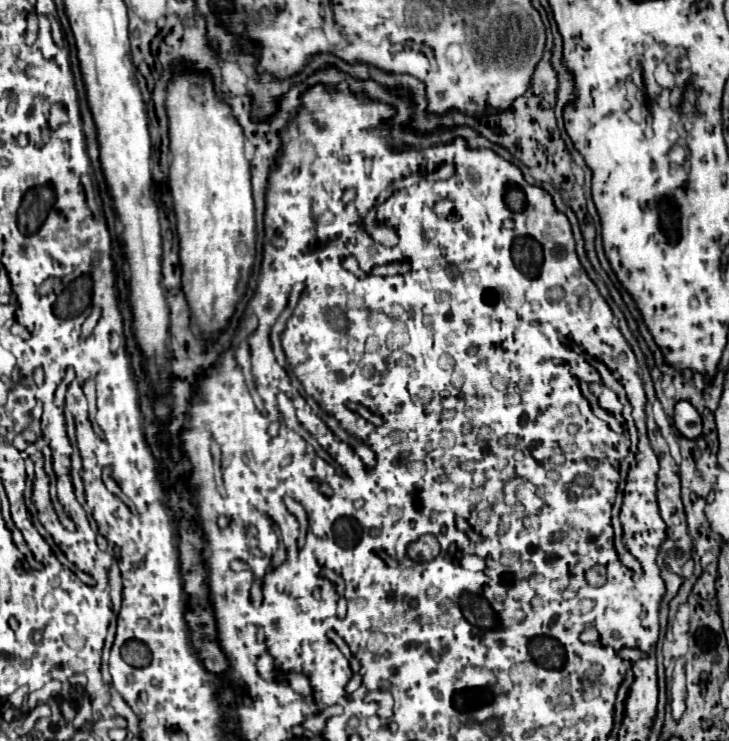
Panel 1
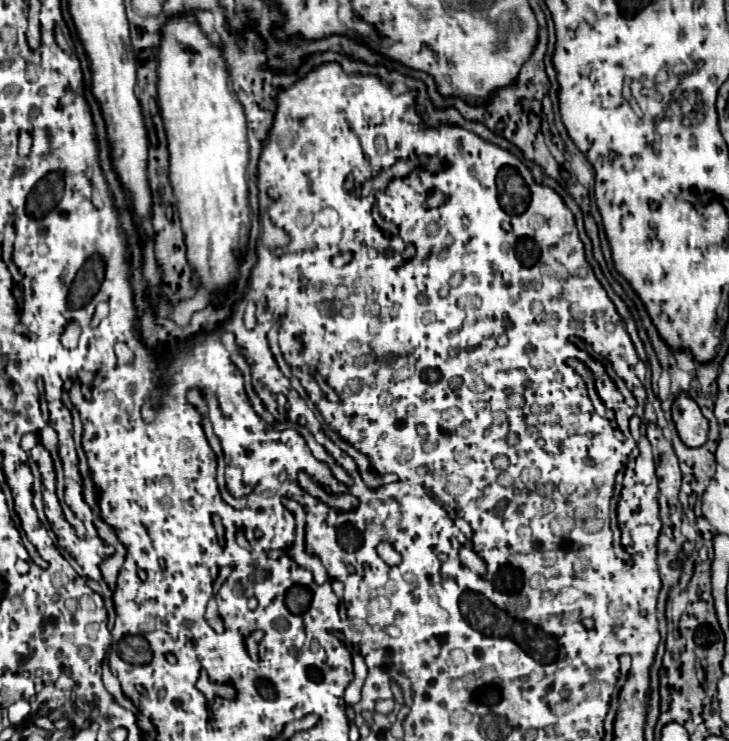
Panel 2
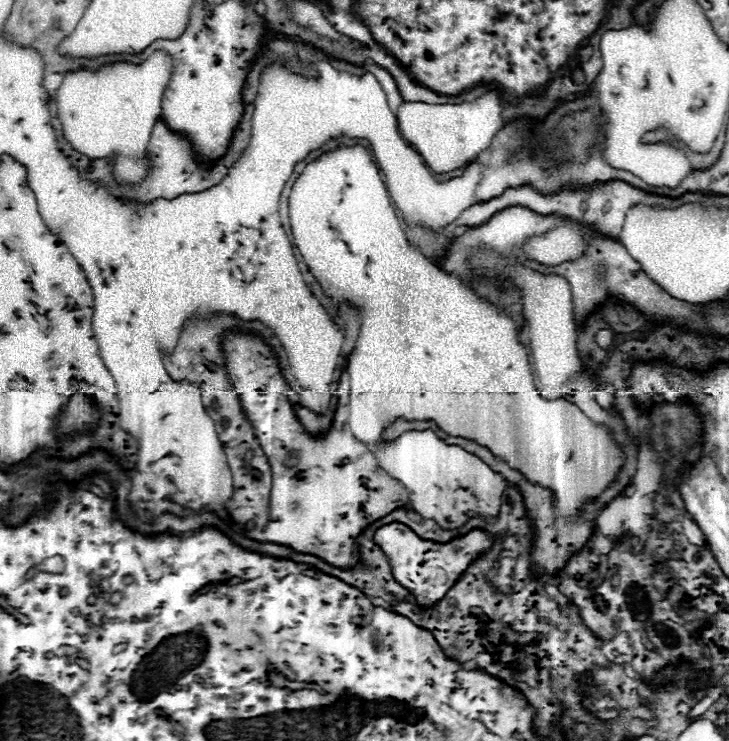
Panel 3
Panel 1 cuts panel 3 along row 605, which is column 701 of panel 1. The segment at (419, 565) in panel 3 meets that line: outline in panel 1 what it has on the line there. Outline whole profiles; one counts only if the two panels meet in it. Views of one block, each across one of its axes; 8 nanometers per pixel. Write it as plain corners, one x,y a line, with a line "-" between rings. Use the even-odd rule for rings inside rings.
680,400
674,406
674,412
676,414
673,414
673,423
681,436
694,440
702,434
702,418
690,402

